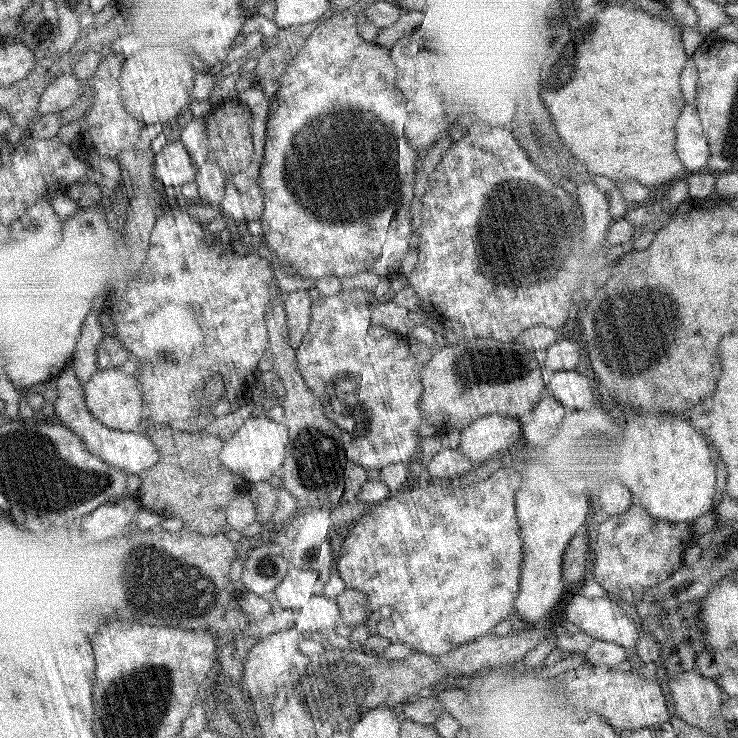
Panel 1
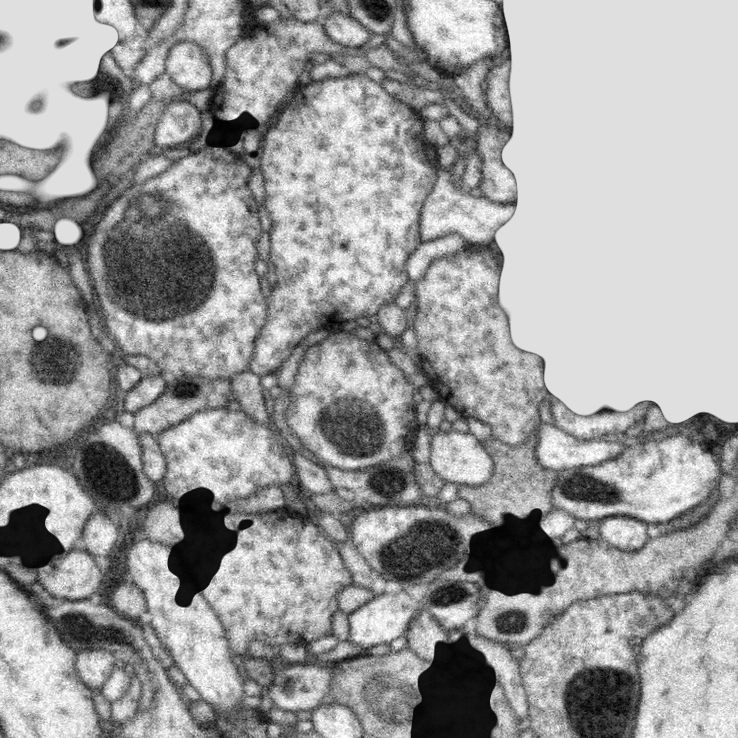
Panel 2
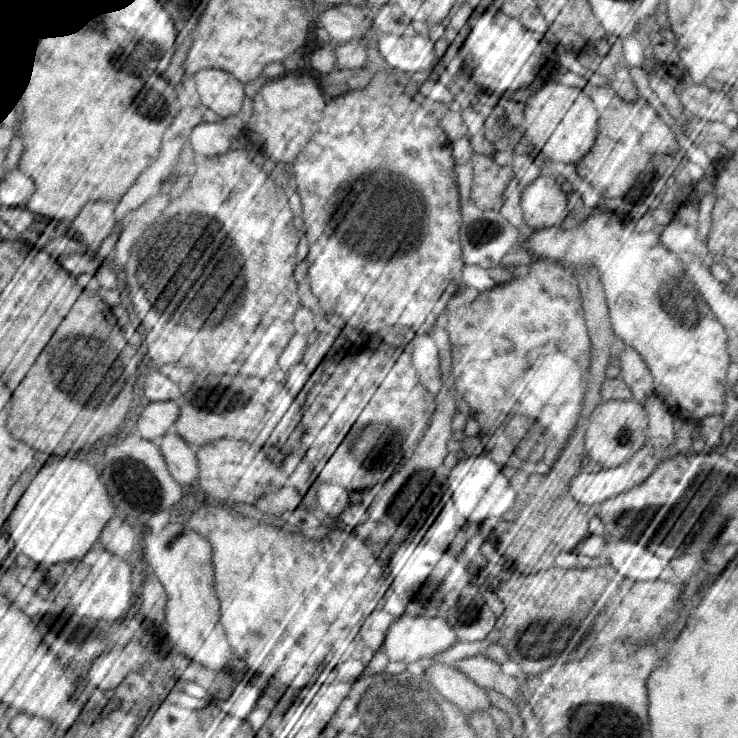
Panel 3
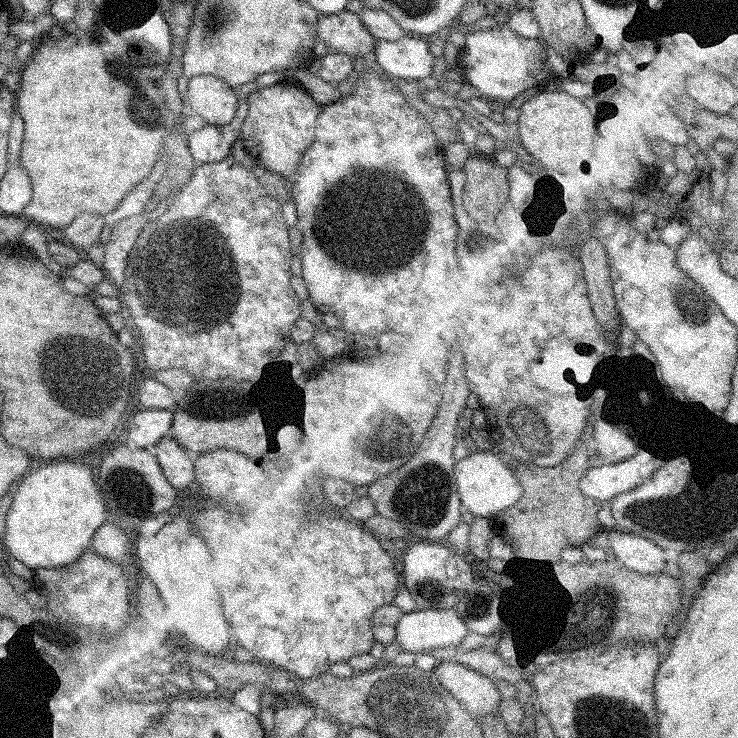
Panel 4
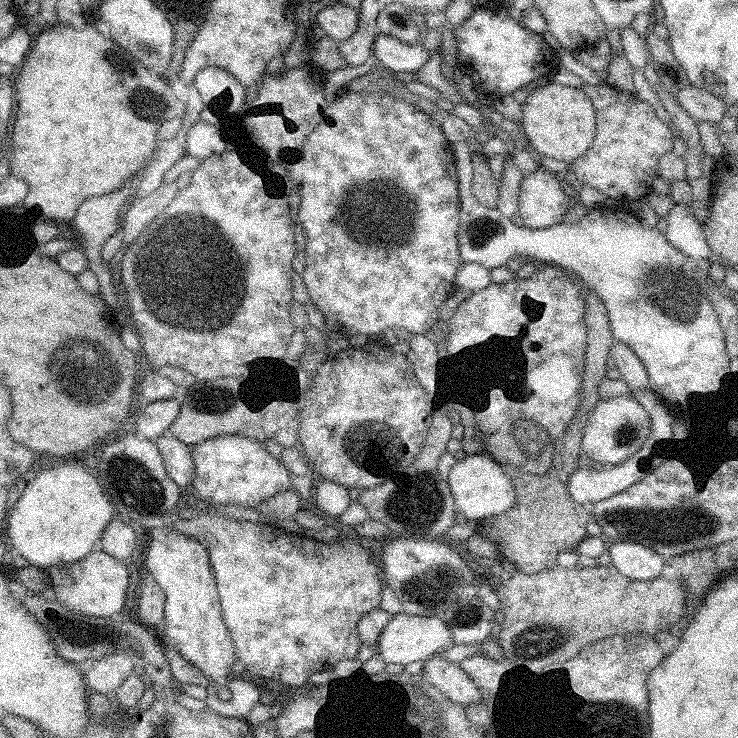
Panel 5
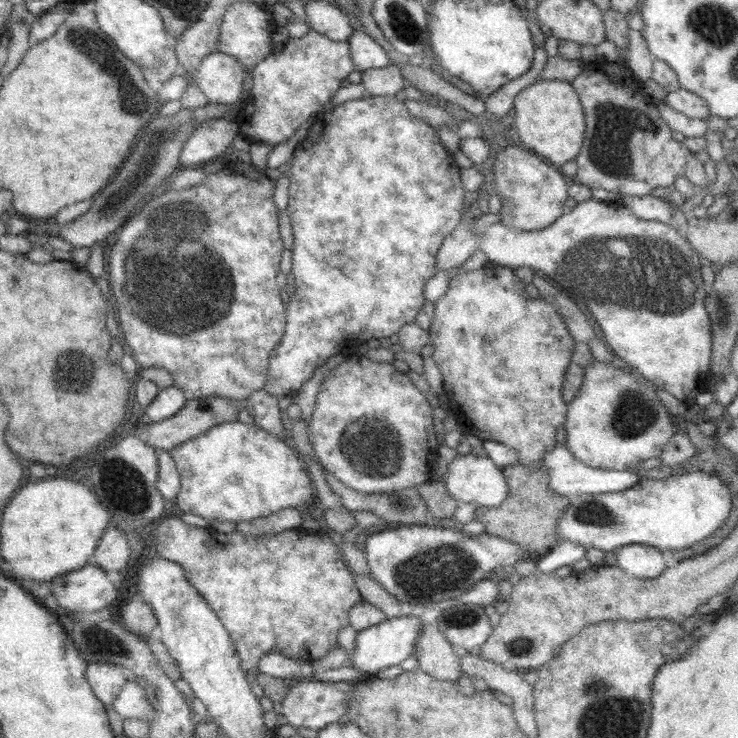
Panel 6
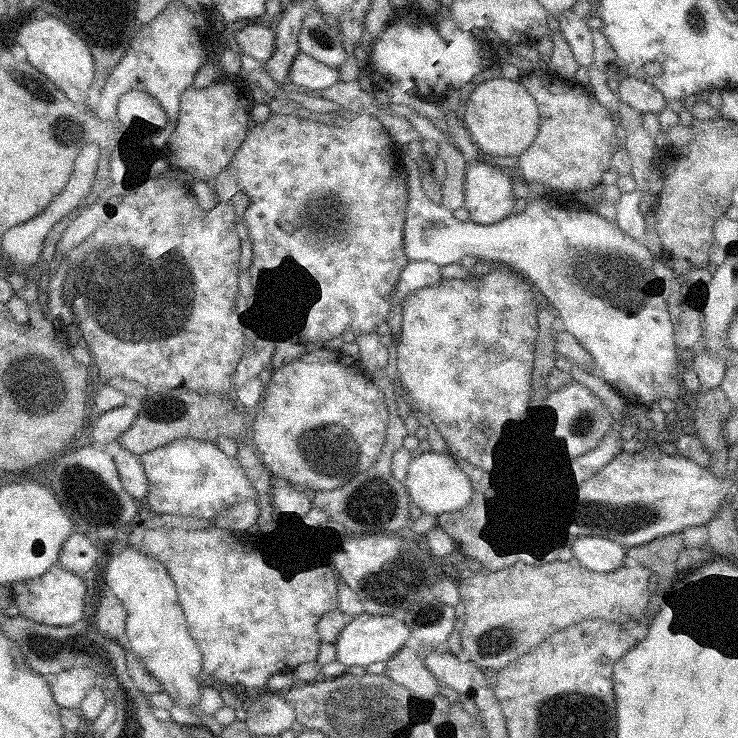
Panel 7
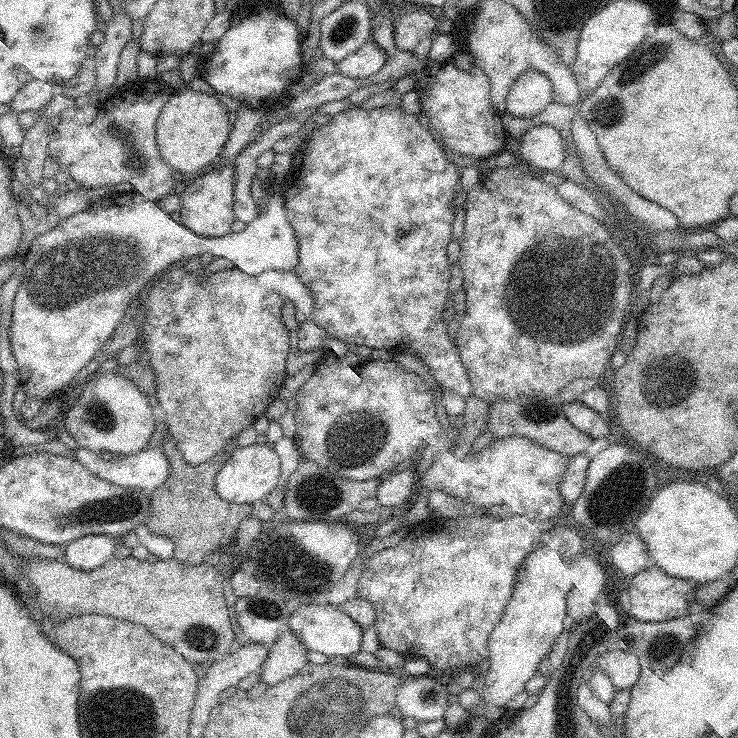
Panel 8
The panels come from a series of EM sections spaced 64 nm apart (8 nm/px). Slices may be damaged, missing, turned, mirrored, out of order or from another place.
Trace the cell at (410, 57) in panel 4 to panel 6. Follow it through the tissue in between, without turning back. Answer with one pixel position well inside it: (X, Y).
(370, 54)

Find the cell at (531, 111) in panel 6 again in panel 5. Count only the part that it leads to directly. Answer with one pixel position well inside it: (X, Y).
(558, 121)

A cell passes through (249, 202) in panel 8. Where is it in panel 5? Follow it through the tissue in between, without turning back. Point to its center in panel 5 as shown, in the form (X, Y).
(509, 199)

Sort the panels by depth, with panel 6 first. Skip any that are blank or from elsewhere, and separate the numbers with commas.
6, 2, 8, 7, 5, 3, 4, 1

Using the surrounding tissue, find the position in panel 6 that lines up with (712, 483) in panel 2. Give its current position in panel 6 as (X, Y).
(729, 515)

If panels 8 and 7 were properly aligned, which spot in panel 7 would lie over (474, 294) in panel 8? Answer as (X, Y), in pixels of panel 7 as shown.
(224, 291)

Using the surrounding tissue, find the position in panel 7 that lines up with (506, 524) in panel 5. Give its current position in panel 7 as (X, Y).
(465, 521)

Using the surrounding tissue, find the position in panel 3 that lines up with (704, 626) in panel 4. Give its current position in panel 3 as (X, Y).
(697, 633)

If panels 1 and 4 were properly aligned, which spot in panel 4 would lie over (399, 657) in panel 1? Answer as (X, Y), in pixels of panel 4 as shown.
(344, 676)

